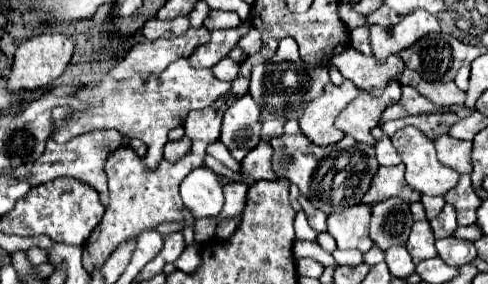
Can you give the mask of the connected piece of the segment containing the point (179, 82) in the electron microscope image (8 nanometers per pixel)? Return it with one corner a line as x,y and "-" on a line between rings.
189,57
173,61
159,75
139,73
123,81
115,81
107,75
101,81
91,83
79,91
79,99
95,105
93,109
77,113
77,111
71,111
69,107
57,107
53,111
53,121
55,121
53,137
59,143
65,143
87,131
117,129
125,137
141,139
147,145
147,155
143,161
149,169
155,169
163,161
163,147
167,143
167,133
173,127
183,125
189,111
209,107
221,95
225,95
229,87
231,83
217,79
211,69
193,67

